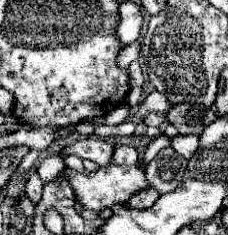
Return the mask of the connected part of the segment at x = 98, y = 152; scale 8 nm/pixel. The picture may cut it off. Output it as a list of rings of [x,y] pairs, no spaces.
[[[91,136],[91,138],[83,138],[83,140],[67,146],[65,154],[77,154],[83,160],[87,158],[87,160],[97,162],[99,166],[107,166],[109,158],[113,154],[113,144],[109,144],[107,140]]]

